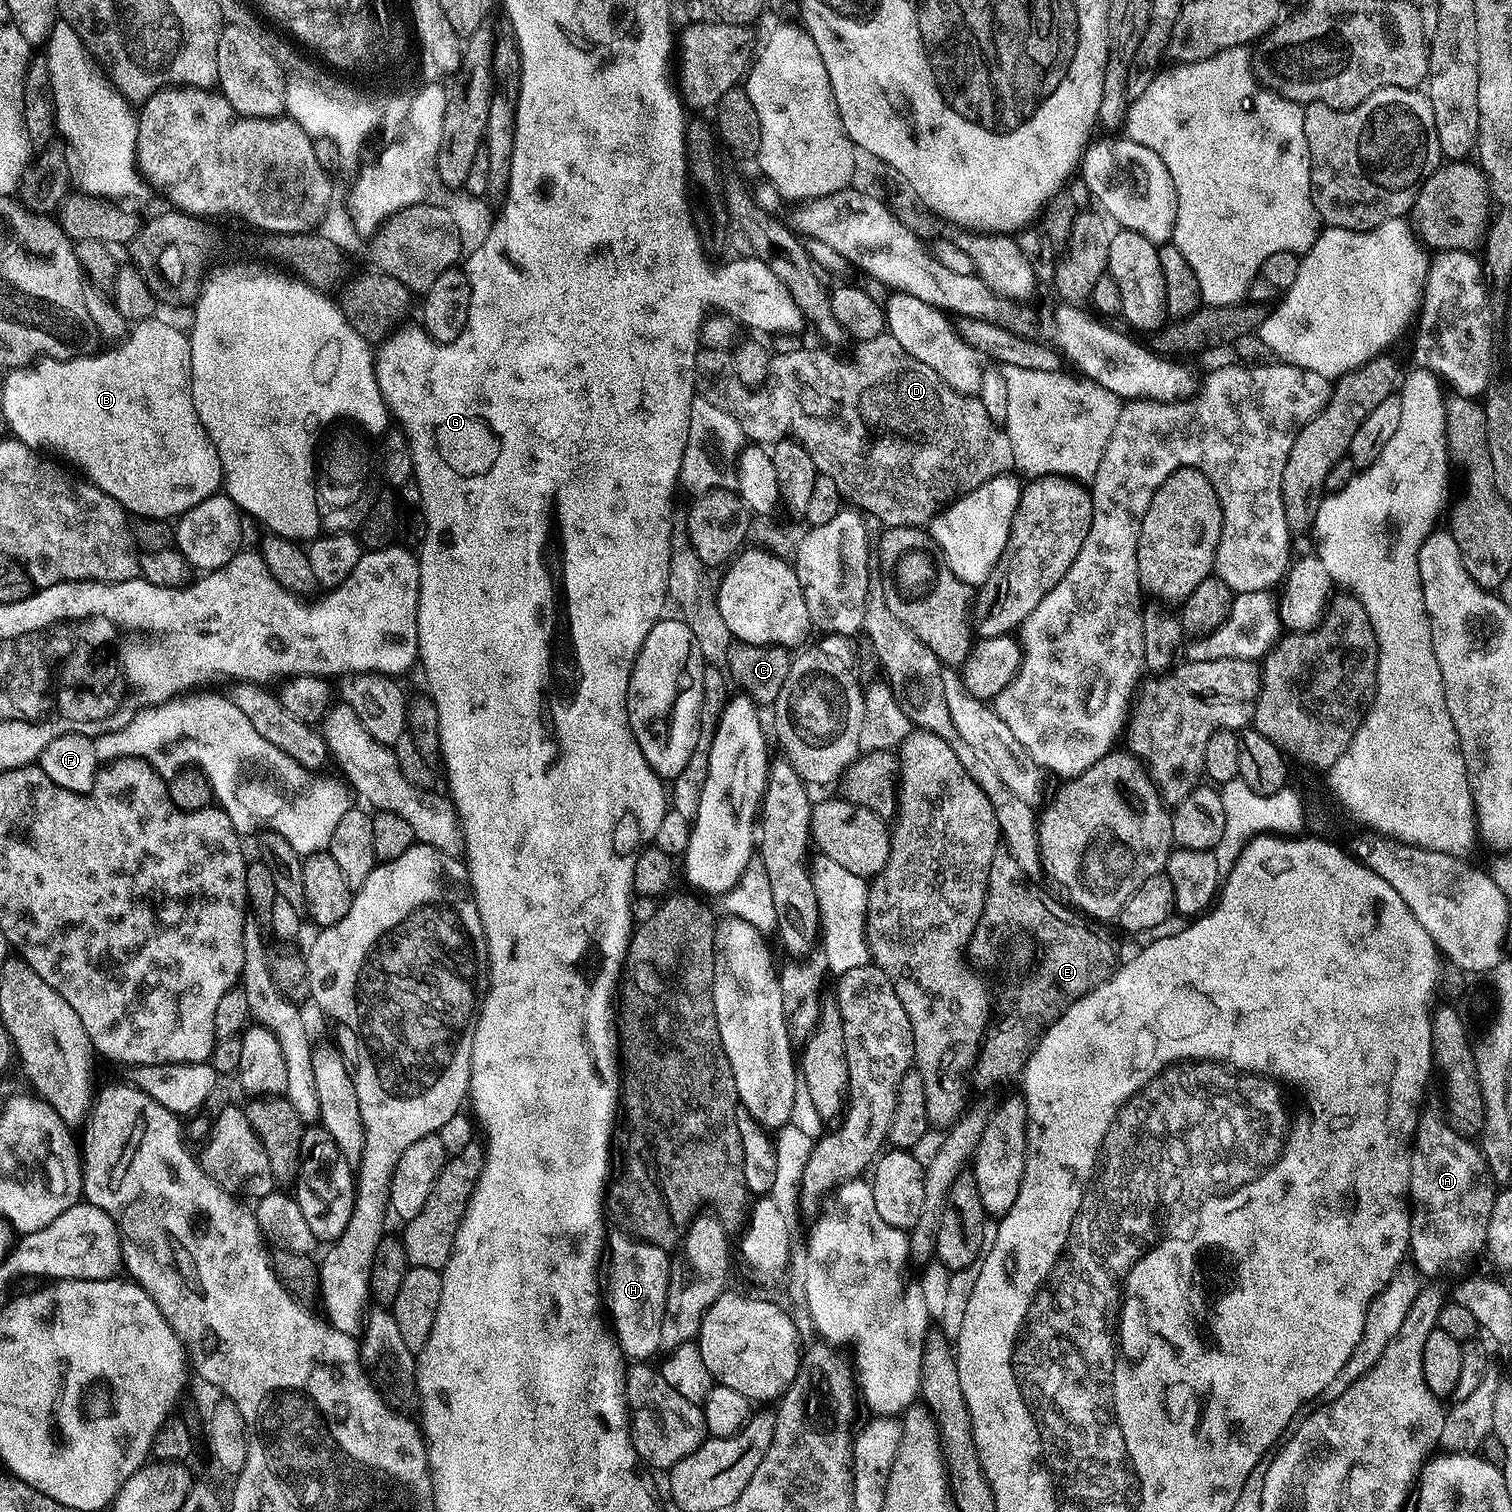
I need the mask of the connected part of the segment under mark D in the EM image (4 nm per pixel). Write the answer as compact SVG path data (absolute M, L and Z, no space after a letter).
M893 336L861 340L857 348L859 364L842 364L834 356L829 358L828 393L814 382L809 383L806 406L797 416L788 416L784 423L806 454L814 458L817 473L831 478L841 497L852 500L853 509L881 520L884 528L924 526L953 500L982 486L982 482L1013 471L1014 450L1008 433L990 418L979 395L959 392L942 382L926 362L906 354Z

